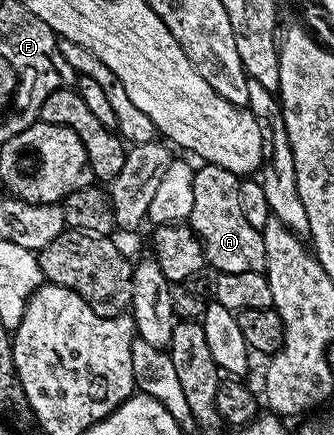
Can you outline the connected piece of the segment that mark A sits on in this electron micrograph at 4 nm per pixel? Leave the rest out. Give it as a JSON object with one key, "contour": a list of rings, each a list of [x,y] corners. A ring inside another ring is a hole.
{"contour":[[[202,163],[194,171],[193,189],[195,203],[187,221],[193,233],[205,246],[208,267],[217,272],[265,272],[264,238],[262,233],[239,210],[239,186],[241,180],[231,170],[223,170],[214,164]]]}

